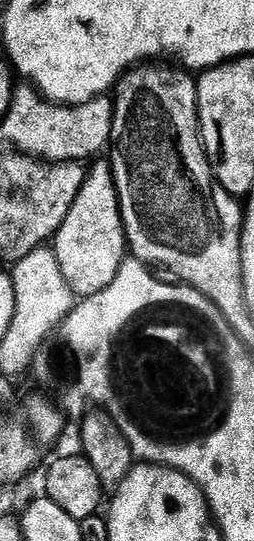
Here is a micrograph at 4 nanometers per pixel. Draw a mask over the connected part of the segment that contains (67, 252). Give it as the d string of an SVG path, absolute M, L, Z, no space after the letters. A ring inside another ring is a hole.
M94 194L94 198L110 198L110 206L98 206L98 214L86 214L86 206L82 206L82 218L78 218L78 206L72 204L64 224L52 239L52 249L59 262L63 278L79 299L92 297L108 288L114 277L118 275L118 268L128 254L126 230L122 226L122 213L114 214L114 202L118 194ZM106 210L106 214L102 214Z

